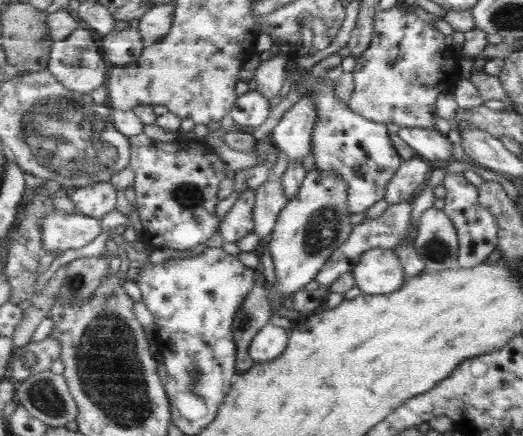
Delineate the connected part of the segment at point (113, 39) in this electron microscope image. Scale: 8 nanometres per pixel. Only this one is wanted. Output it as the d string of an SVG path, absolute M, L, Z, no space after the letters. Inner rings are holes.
M138 24L114 29L110 35L100 39L105 57L113 66L132 65L142 57L145 50L144 39Z

